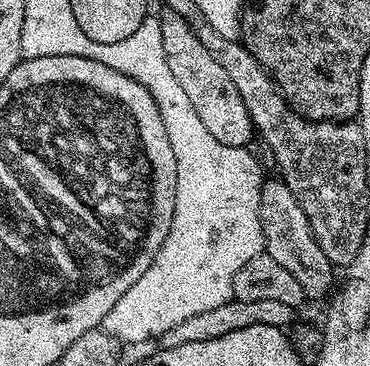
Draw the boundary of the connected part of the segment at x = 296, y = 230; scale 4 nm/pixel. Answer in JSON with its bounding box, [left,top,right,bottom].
[258,178,334,301]

